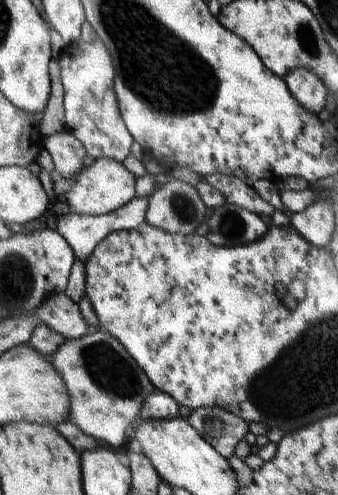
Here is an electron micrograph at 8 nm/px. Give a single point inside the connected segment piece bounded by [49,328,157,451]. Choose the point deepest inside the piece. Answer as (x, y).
(107, 388)

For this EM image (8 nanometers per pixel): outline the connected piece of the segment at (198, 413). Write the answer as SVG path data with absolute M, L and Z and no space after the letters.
M217 407L194 409L187 422L202 440L226 459L234 454L236 444L249 433L248 423Z

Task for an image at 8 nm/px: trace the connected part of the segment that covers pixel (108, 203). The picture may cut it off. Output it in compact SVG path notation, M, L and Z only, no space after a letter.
M108 158L96 159L92 165L85 167L72 180L72 188L64 193L62 200L68 204L71 213L101 216L115 212L129 204L136 197L137 178L125 166Z

